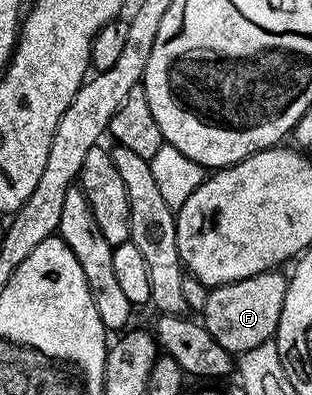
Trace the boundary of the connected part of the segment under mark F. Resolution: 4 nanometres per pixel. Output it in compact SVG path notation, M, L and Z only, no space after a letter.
M276 268L264 270L246 280L209 289L206 308L202 311L202 324L228 354L239 356L250 352L250 348L258 348L258 344L269 341L275 335L288 287L288 278L280 273Z

